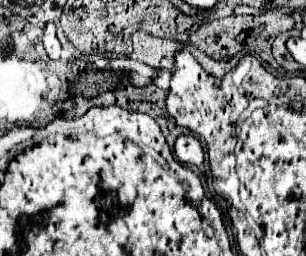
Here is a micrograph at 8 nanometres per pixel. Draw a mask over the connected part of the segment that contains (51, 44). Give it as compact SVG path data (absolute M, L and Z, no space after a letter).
M47 23L45 25L45 35L43 35L43 47L47 51L47 55L51 59L59 59L61 57L61 43L55 35L55 25L53 23Z

